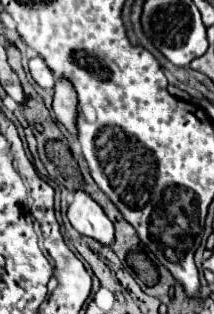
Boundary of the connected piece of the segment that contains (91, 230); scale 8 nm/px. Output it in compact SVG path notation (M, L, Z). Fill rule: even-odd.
M85 190L73 192L73 202L69 204L67 218L79 234L95 238L103 244L113 244L113 222Z

